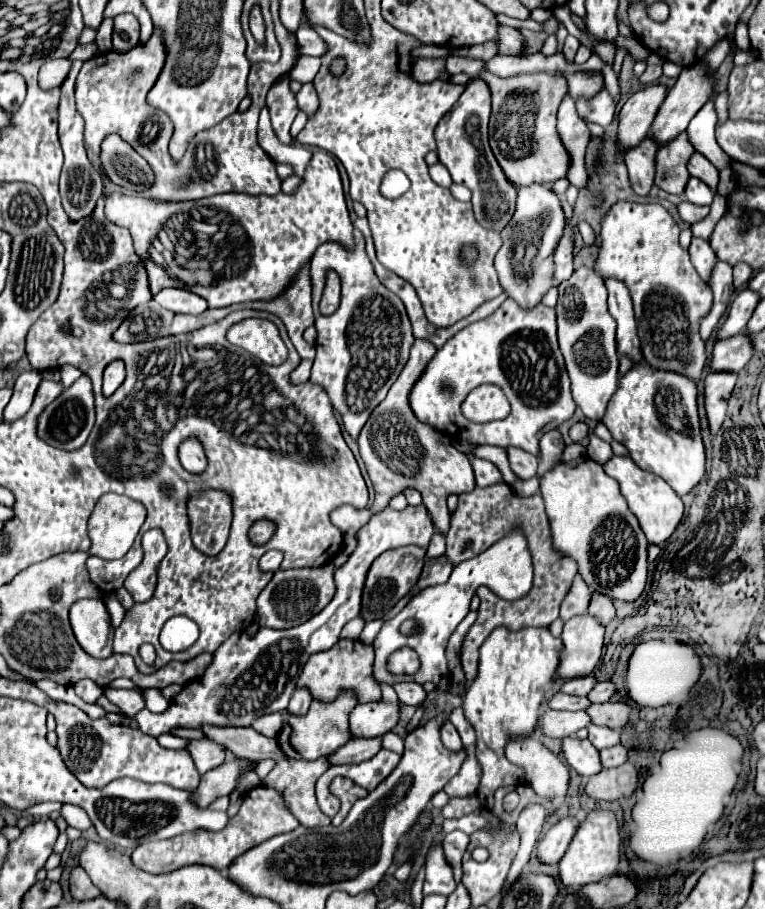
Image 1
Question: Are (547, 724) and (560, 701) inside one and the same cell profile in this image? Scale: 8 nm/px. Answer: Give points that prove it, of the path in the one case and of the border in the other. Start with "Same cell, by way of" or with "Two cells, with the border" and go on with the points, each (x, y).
Two cells, with the border (548, 708), (560, 711), (573, 712), (586, 710)

